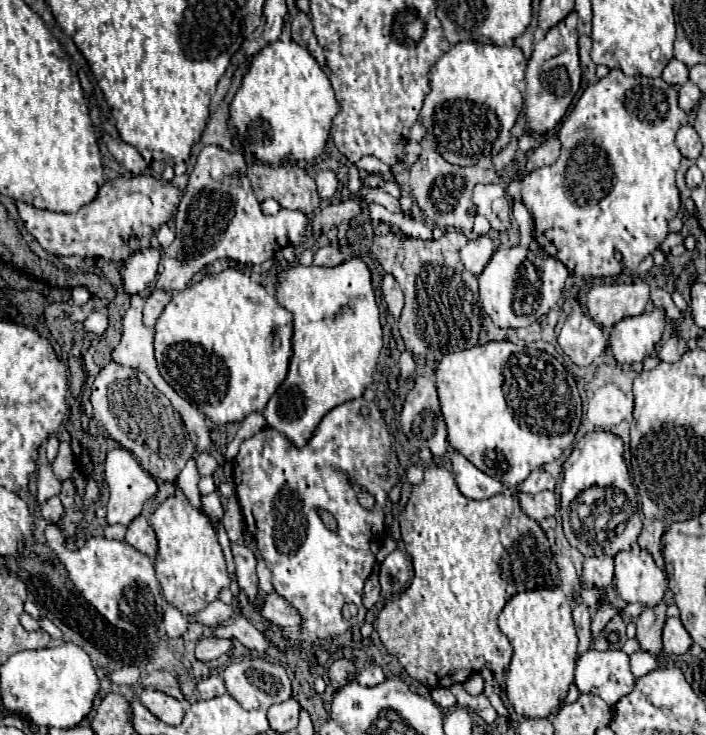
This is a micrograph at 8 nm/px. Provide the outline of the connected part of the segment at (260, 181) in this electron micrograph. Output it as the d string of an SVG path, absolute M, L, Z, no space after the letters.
M253 162L247 170L253 192L259 202L275 198L283 208L312 213L320 205L314 179L297 164L283 162L279 166Z

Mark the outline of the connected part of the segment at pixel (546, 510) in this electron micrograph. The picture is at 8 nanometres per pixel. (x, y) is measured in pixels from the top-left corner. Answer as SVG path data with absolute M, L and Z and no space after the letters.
M549 490L539 492L535 496L531 496L531 494L517 494L517 498L519 498L519 504L525 510L525 514L535 518L537 522L557 514L557 498Z

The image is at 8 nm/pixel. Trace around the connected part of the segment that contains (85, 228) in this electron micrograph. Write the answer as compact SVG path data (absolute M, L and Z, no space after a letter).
M143 174L133 178L115 178L107 182L97 198L83 206L77 214L57 214L39 210L31 204L17 202L19 218L27 232L43 246L43 250L57 256L81 256L81 258L105 258L105 260L127 260L137 250L149 248L151 238L157 234L161 224L173 218L173 206L179 204L179 190L171 184Z

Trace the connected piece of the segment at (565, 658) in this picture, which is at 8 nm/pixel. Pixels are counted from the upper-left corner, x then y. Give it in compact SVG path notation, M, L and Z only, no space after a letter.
M561 586L515 594L499 616L499 628L513 646L505 692L515 714L521 718L549 718L557 714L573 684L577 660L577 632L571 618L571 604Z

